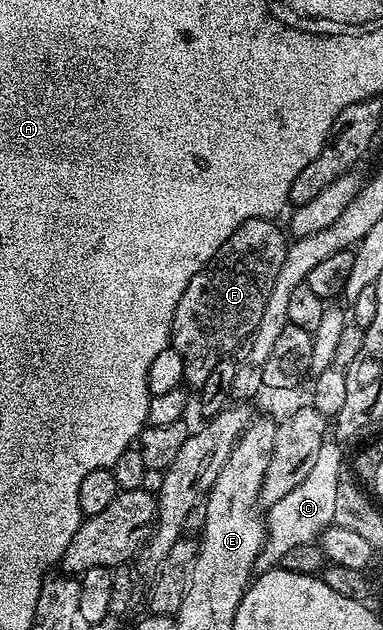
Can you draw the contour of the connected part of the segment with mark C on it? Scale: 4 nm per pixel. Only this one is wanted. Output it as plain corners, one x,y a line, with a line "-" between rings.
330,439
322,441
319,454
308,471
307,478
294,487
283,499
277,500
267,508
264,520
267,525
265,547
257,557
254,570
257,574
279,568
281,561
294,547
311,544
321,536
327,526
334,523
334,478
330,476

